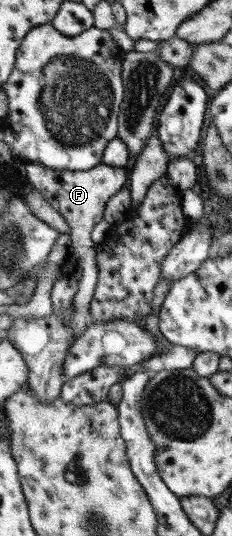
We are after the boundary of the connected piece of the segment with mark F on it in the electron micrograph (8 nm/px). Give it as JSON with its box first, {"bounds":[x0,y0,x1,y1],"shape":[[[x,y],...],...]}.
{"bounds":[25,162,130,339],"shape":[[[39,162],[25,164],[26,176],[35,189],[41,193],[47,202],[69,223],[77,263],[81,268],[82,278],[80,288],[74,297],[74,305],[77,305],[77,317],[73,319],[74,335],[81,339],[93,322],[90,305],[95,295],[99,279],[99,268],[96,264],[96,244],[91,241],[93,227],[104,219],[104,212],[109,201],[117,193],[130,184],[130,168],[112,166],[103,162],[97,168],[88,170],[64,170],[53,169]]]}

